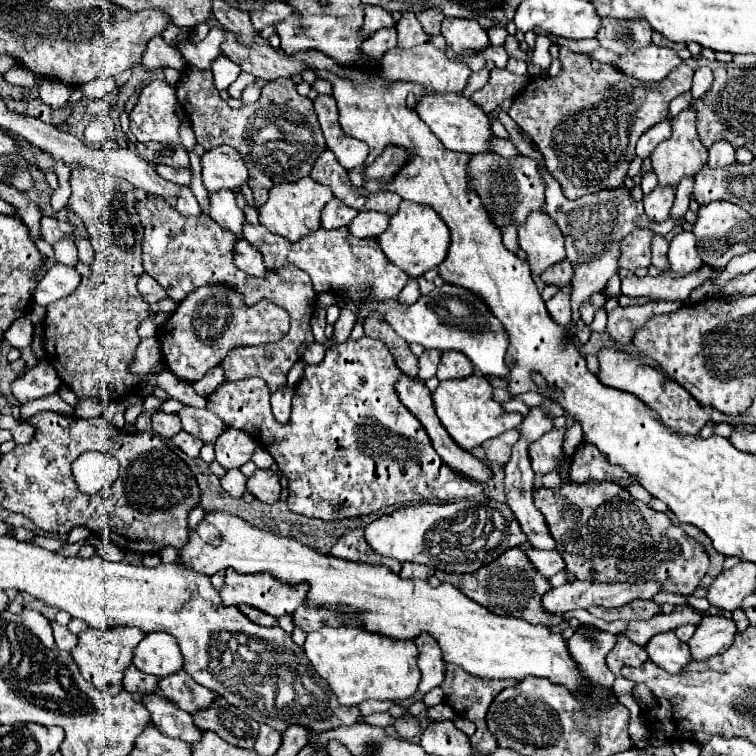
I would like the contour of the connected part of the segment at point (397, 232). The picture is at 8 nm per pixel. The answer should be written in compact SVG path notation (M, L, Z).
M403 201L399 205L397 215L389 219L389 227L377 237L377 241L389 263L395 263L409 277L417 279L423 277L425 271L435 269L445 259L449 247L449 229L445 227L443 219L435 215L431 207Z

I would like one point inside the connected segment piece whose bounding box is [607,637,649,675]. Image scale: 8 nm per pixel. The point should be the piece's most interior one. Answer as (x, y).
(624, 653)

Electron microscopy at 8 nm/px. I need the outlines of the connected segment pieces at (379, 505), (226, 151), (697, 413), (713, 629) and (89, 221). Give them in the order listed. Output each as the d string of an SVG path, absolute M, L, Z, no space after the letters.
M361 337L357 341L347 339L345 343L331 347L323 363L305 367L305 375L295 387L293 411L287 425L273 419L269 391L259 377L217 387L217 391L207 397L207 409L217 413L227 427L253 435L253 439L257 439L261 447L271 453L279 469L289 479L289 509L305 517L335 521L377 513L387 507L409 505L413 501L457 501L479 495L483 487L449 469L449 465L445 465L433 449L421 423L407 411L405 405L401 407L393 387L399 377L401 371L397 369L385 343L371 337Z
M229 145L205 151L201 157L201 167L203 183L209 193L221 189L235 189L247 181L247 167L241 155Z
M603 347L597 353L597 357L599 357L599 373L597 373L597 377L599 377L599 381L603 385L633 393L645 405L655 409L659 413L661 421L667 427L671 427L673 431L683 433L683 435L697 435L701 431L701 427L705 427L705 423L709 421L709 413L705 409L701 409L701 405L681 385L667 379L661 371L647 365L645 361L641 361L641 359L629 355L629 353L617 351L613 347Z
M707 615L697 625L697 631L689 639L691 657L695 661L705 661L713 655L719 655L721 651L727 651L733 645L735 637L735 621L719 615Z
M71 165L69 209L81 217L95 247L91 275L65 299L47 307L43 321L45 359L77 399L99 397L108 404L133 393L147 375L133 375L129 365L139 345L137 329L151 315L151 307L137 291L137 279L145 273L141 263L143 225L135 211L133 185L125 179Z

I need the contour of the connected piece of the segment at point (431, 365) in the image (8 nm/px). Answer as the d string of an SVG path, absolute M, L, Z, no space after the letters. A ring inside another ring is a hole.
M425 349L421 353L421 357L419 357L419 365L417 365L419 367L419 373L417 373L417 377L421 381L427 381L429 377L433 377L435 371L437 371L439 359L441 359L441 353L437 349Z

